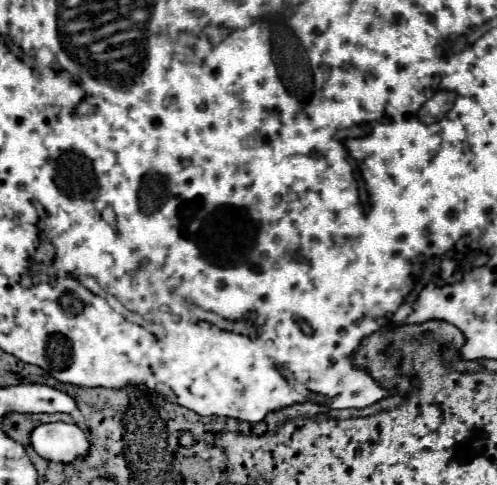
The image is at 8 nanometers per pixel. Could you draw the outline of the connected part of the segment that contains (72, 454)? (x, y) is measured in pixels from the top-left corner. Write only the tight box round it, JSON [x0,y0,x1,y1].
[32,422,90,464]

